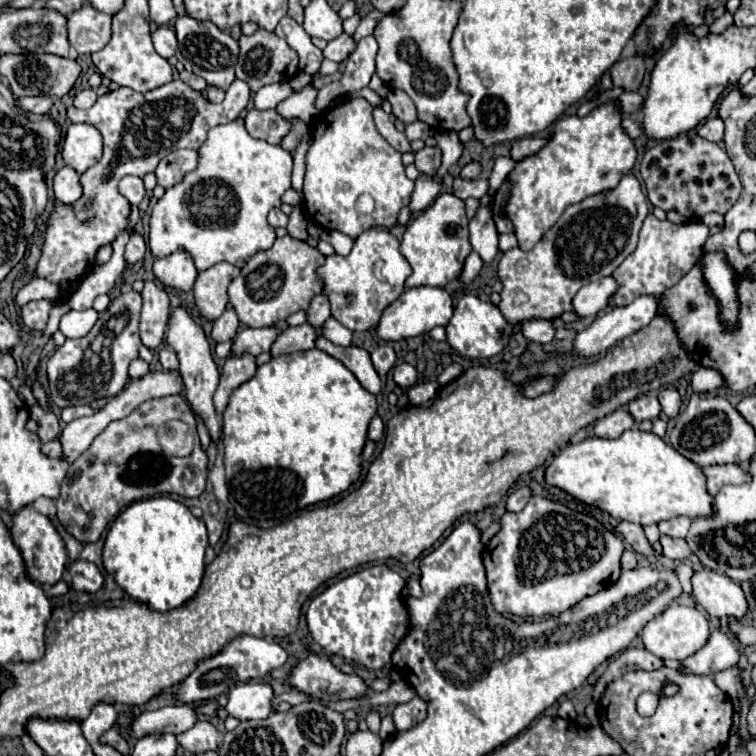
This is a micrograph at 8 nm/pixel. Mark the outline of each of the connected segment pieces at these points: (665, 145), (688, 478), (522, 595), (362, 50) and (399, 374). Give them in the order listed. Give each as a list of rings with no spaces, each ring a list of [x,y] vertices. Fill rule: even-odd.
[[[698,132],[660,140],[644,154],[640,172],[652,206],[662,208],[664,212],[676,210],[686,218],[702,218],[708,212],[726,214],[742,192],[742,184],[726,150],[700,138]]]
[[[630,428],[614,440],[594,436],[578,444],[566,444],[546,466],[544,480],[584,504],[640,526],[674,516],[698,518],[714,514],[714,498],[706,492],[706,478],[700,468],[656,434],[638,428]]]
[[[532,496],[518,514],[506,512],[500,532],[486,544],[482,562],[494,610],[502,616],[560,616],[582,598],[608,588],[620,576],[622,540],[592,516]]]
[[[374,36],[362,38],[358,42],[358,48],[348,56],[342,78],[334,80],[334,82],[328,82],[318,92],[318,98],[316,98],[318,110],[328,108],[332,100],[344,96],[344,94],[360,92],[362,88],[366,88],[372,74],[376,72],[376,54],[378,54],[376,38]]]
[[[398,364],[394,368],[394,382],[400,386],[400,388],[410,388],[418,382],[418,371],[414,366],[410,364]]]

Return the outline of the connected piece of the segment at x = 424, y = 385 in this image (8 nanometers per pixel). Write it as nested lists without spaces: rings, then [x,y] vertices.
[[[430,380],[430,382],[420,382],[416,384],[414,388],[408,390],[408,398],[412,404],[422,404],[422,402],[428,402],[436,396],[440,384],[436,380]]]

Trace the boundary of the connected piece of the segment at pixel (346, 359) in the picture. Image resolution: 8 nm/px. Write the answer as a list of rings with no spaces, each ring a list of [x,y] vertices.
[[[318,338],[316,340],[316,348],[334,356],[336,360],[340,360],[356,378],[358,382],[372,394],[378,394],[382,384],[380,384],[380,378],[370,362],[370,354],[364,350],[364,348],[358,348],[358,346],[336,346],[332,344],[330,340],[326,338]]]

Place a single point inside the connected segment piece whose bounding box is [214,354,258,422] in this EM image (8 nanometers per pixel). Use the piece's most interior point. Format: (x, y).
(236, 371)

